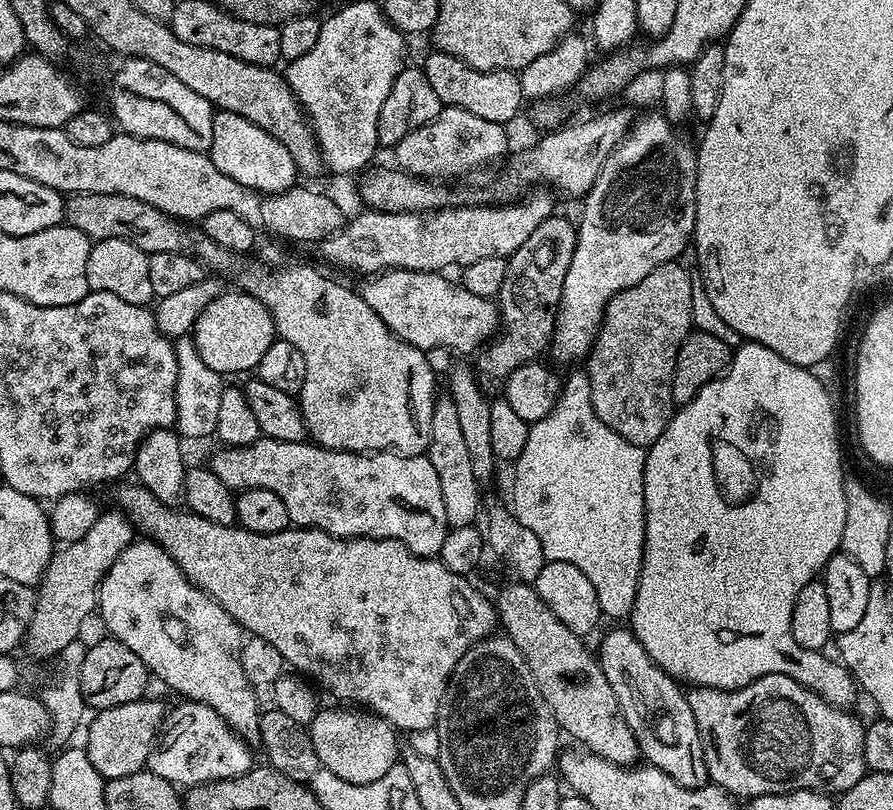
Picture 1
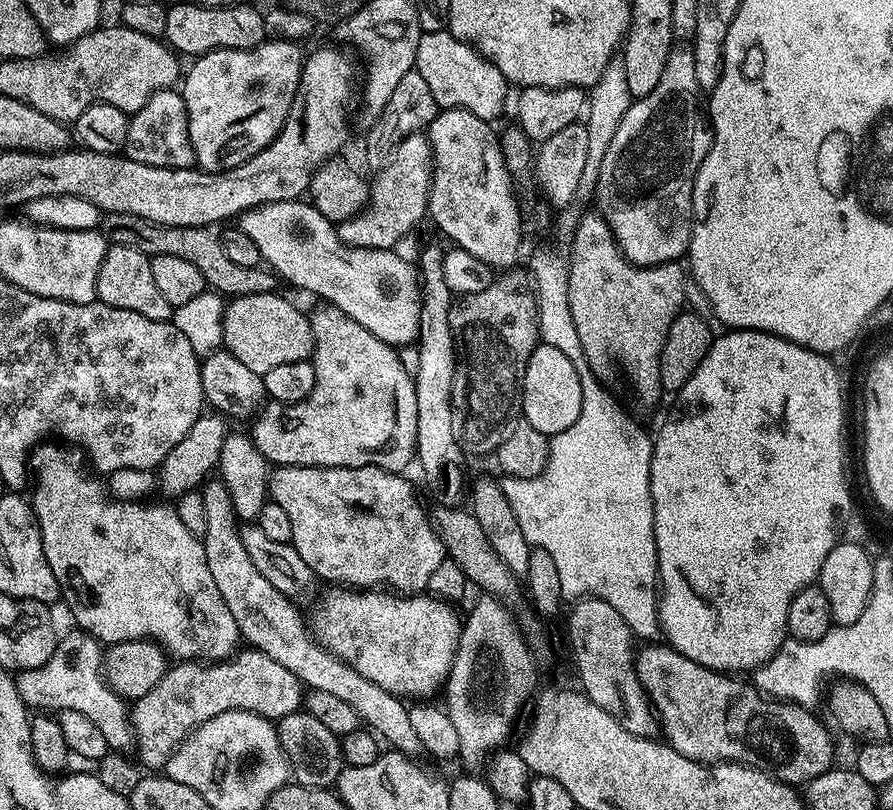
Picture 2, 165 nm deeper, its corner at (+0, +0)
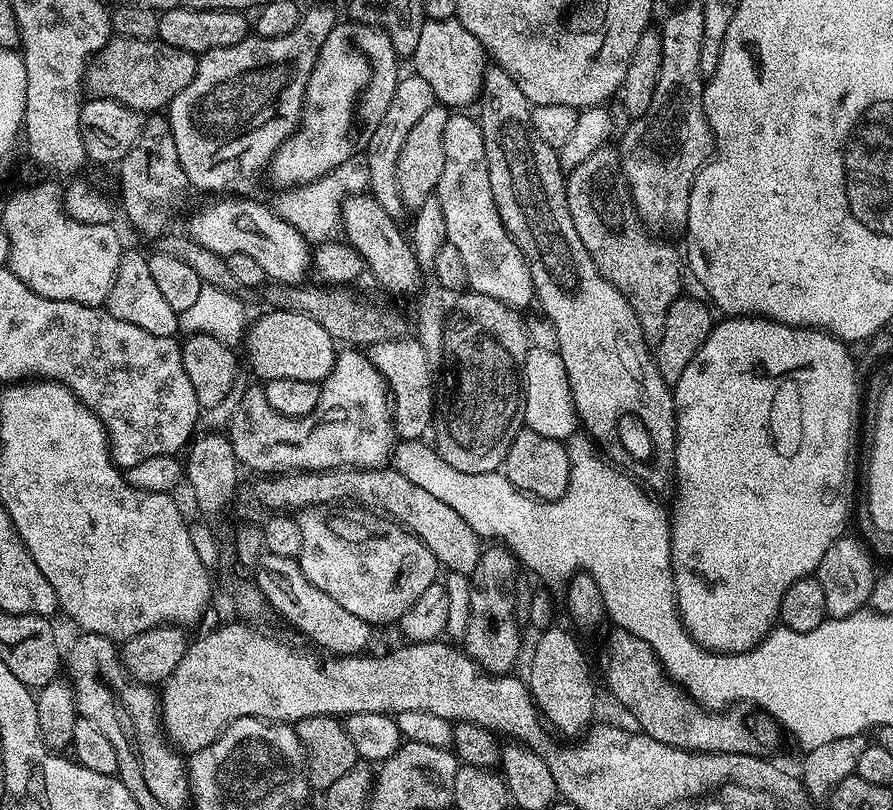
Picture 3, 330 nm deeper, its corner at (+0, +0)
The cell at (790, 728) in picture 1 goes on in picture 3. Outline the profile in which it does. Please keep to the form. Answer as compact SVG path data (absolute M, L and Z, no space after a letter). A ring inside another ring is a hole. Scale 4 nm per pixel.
M613 627L611 631L604 640L604 680L608 683L609 694L622 707L628 708L629 714L636 719L635 727L644 735L671 748L687 748L690 752L733 752L765 758L773 755L771 752L780 744L782 729L768 713L749 710L744 706L731 707L721 714L701 708L691 696L669 679L660 665L660 659L656 657L651 646L642 642L642 638L630 634L624 628Z

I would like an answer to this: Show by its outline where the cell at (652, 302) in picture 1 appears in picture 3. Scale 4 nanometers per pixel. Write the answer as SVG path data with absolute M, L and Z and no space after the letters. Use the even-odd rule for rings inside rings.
M615 147L594 150L586 162L575 165L567 173L566 183L570 218L574 218L574 230L578 230L582 246L586 246L600 273L628 299L634 314L638 314L646 339L659 340L662 326L666 326L666 310L682 295L681 253L679 256L664 241L667 239L648 231L632 200Z

